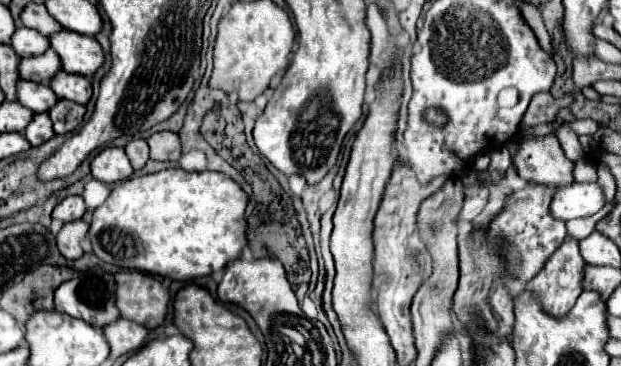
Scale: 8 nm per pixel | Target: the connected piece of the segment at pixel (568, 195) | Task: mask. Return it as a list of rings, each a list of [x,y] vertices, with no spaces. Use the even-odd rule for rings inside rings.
[[[569,184],[555,190],[551,200],[551,216],[557,220],[573,220],[595,214],[603,208],[603,192],[599,184]]]

